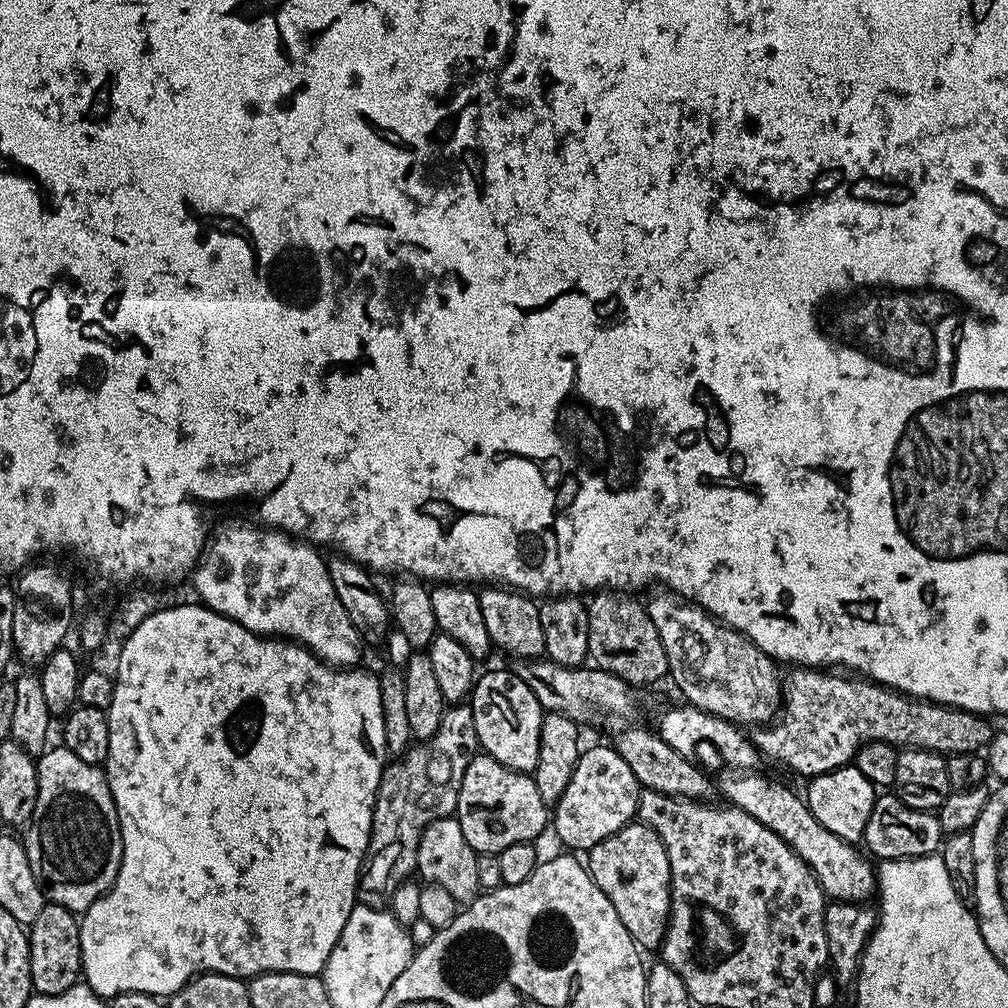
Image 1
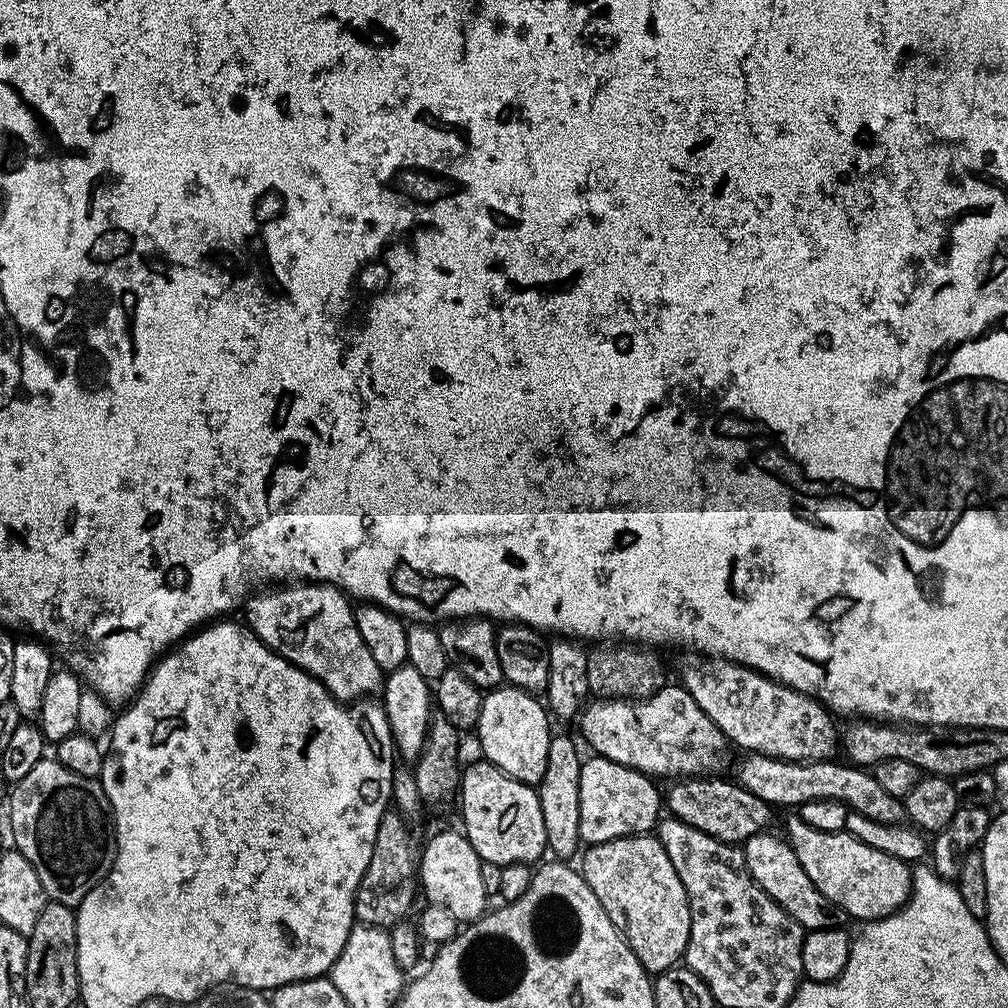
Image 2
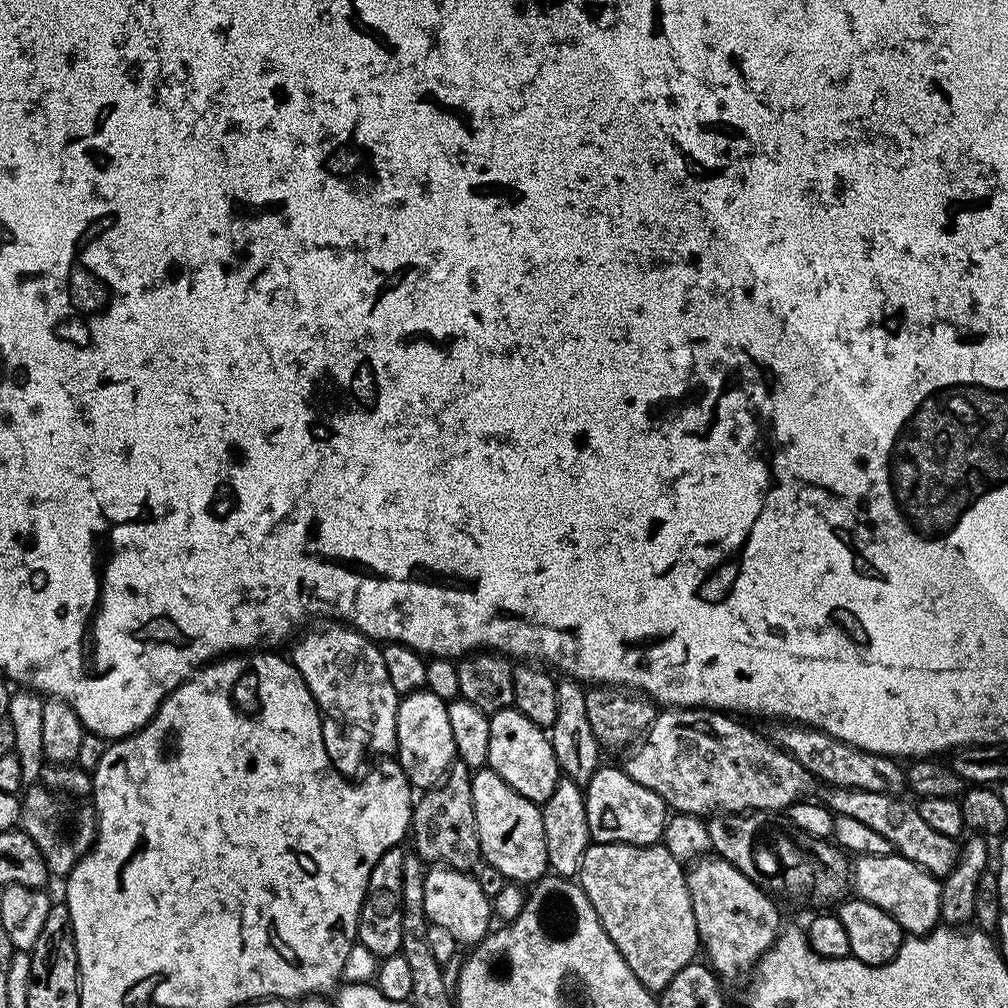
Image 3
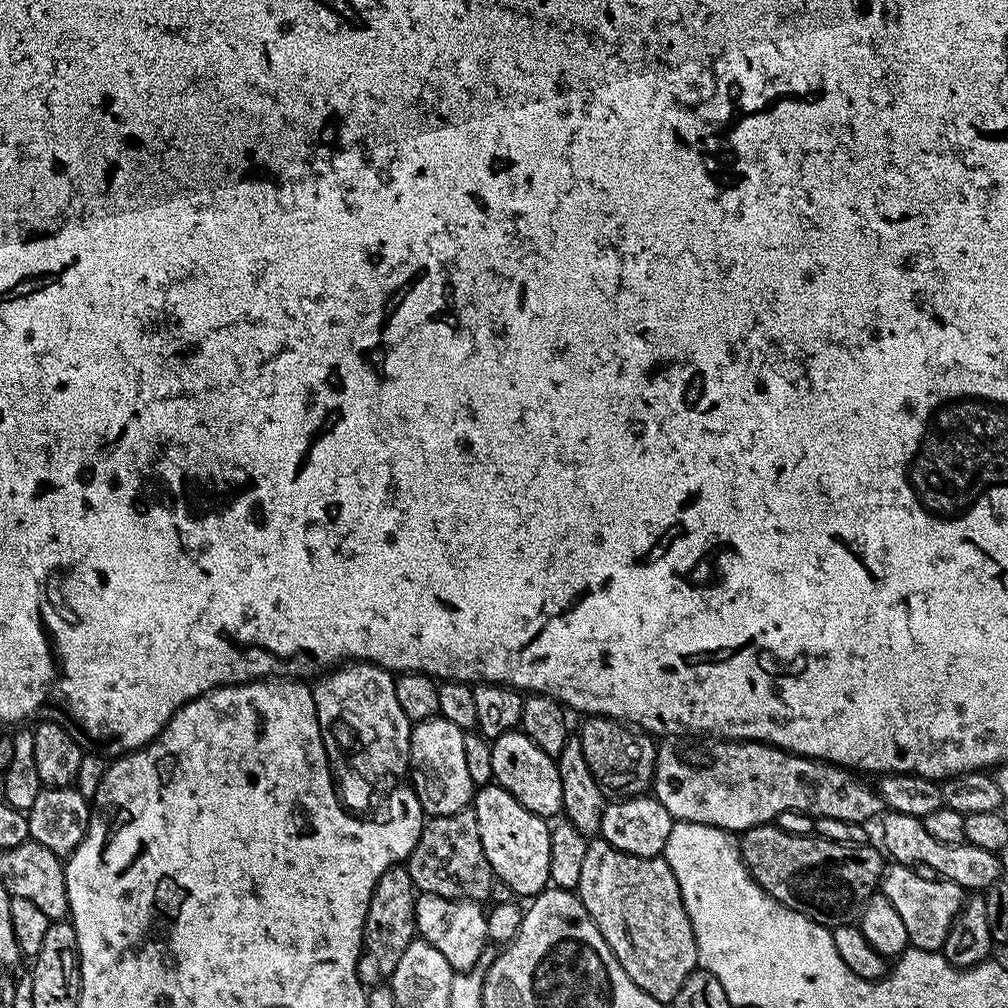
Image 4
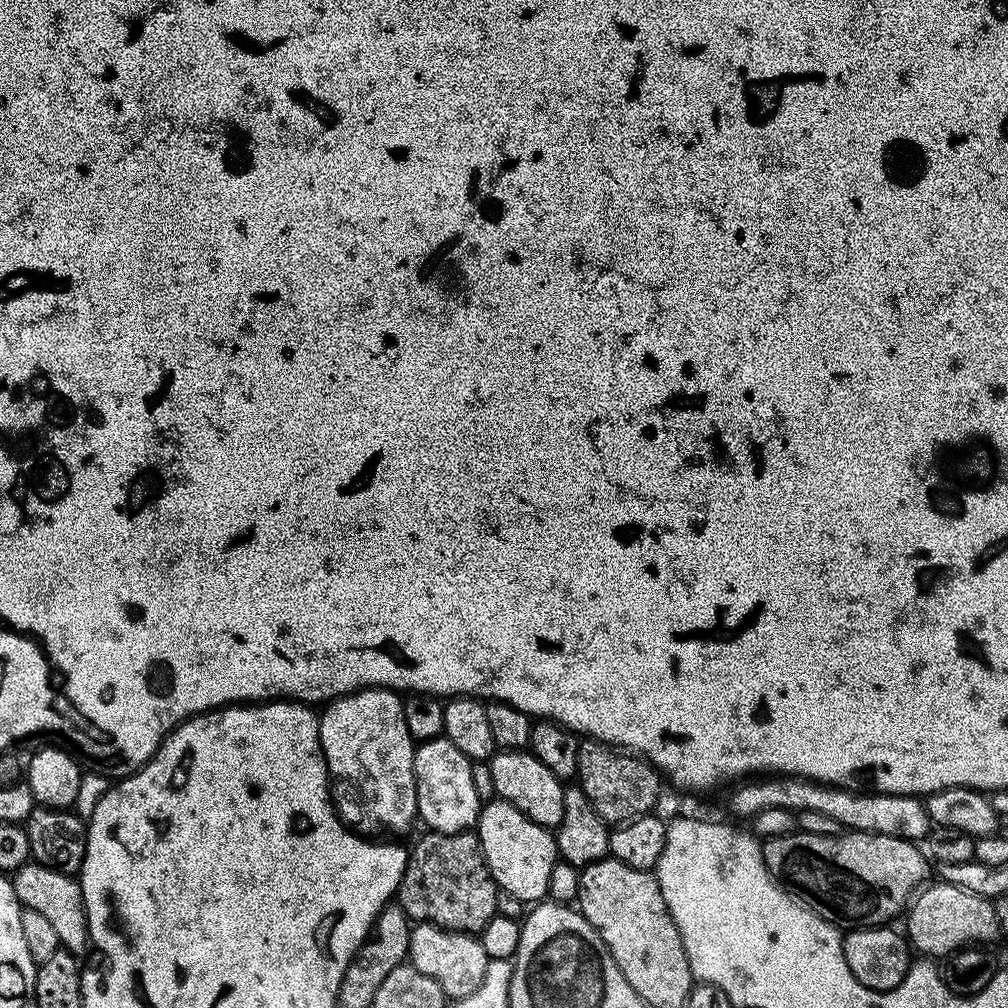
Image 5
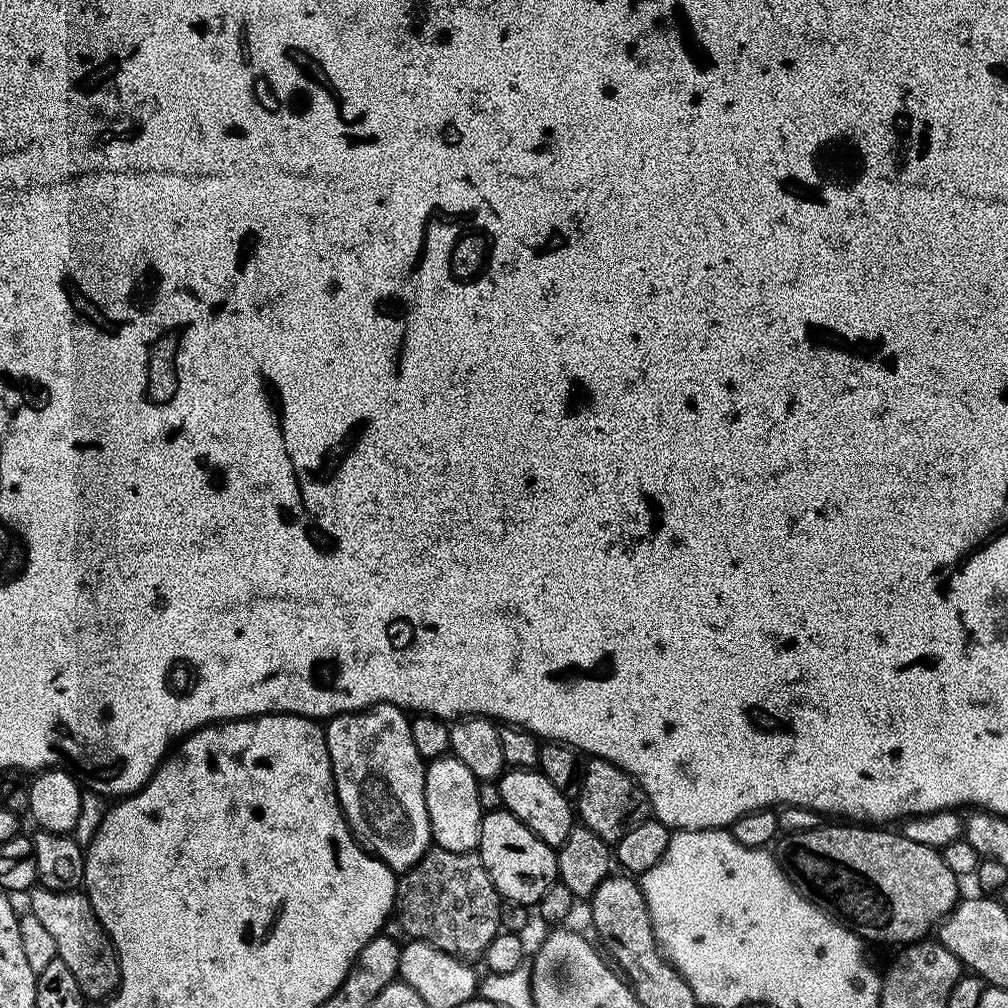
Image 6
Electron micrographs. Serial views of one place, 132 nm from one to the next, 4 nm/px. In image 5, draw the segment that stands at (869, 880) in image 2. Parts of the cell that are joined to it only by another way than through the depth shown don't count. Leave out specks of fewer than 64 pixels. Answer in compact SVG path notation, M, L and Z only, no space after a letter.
M929 883L911 901L906 912L906 917L908 916L906 936L916 952L918 950L928 958L936 958L932 956L947 958L965 946L980 946L988 942L984 940L995 941L999 937L1000 931L998 922L994 918L991 899L970 894L959 888L957 884L935 883Z

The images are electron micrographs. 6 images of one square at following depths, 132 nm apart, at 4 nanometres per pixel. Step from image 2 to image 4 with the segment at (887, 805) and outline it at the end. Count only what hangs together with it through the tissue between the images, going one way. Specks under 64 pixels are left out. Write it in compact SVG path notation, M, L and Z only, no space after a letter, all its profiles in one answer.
M885 811L879 824L881 840L879 843L889 857L891 857L890 855L893 856L891 859L897 864L909 866L925 864L929 868L925 868L929 873L945 880L952 880L959 888L965 890L983 890L1001 879L1001 857L997 853L990 850L982 850L982 846L938 842L938 838L926 834L926 826L923 819L919 816Z

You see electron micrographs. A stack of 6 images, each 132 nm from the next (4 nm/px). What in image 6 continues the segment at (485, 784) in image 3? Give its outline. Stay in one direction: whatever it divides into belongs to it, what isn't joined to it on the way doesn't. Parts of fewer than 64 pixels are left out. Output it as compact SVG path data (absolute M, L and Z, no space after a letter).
M503 810L483 813L478 851L494 886L505 901L525 906L539 905L542 894L557 883L556 852L525 824L518 822L514 814Z

